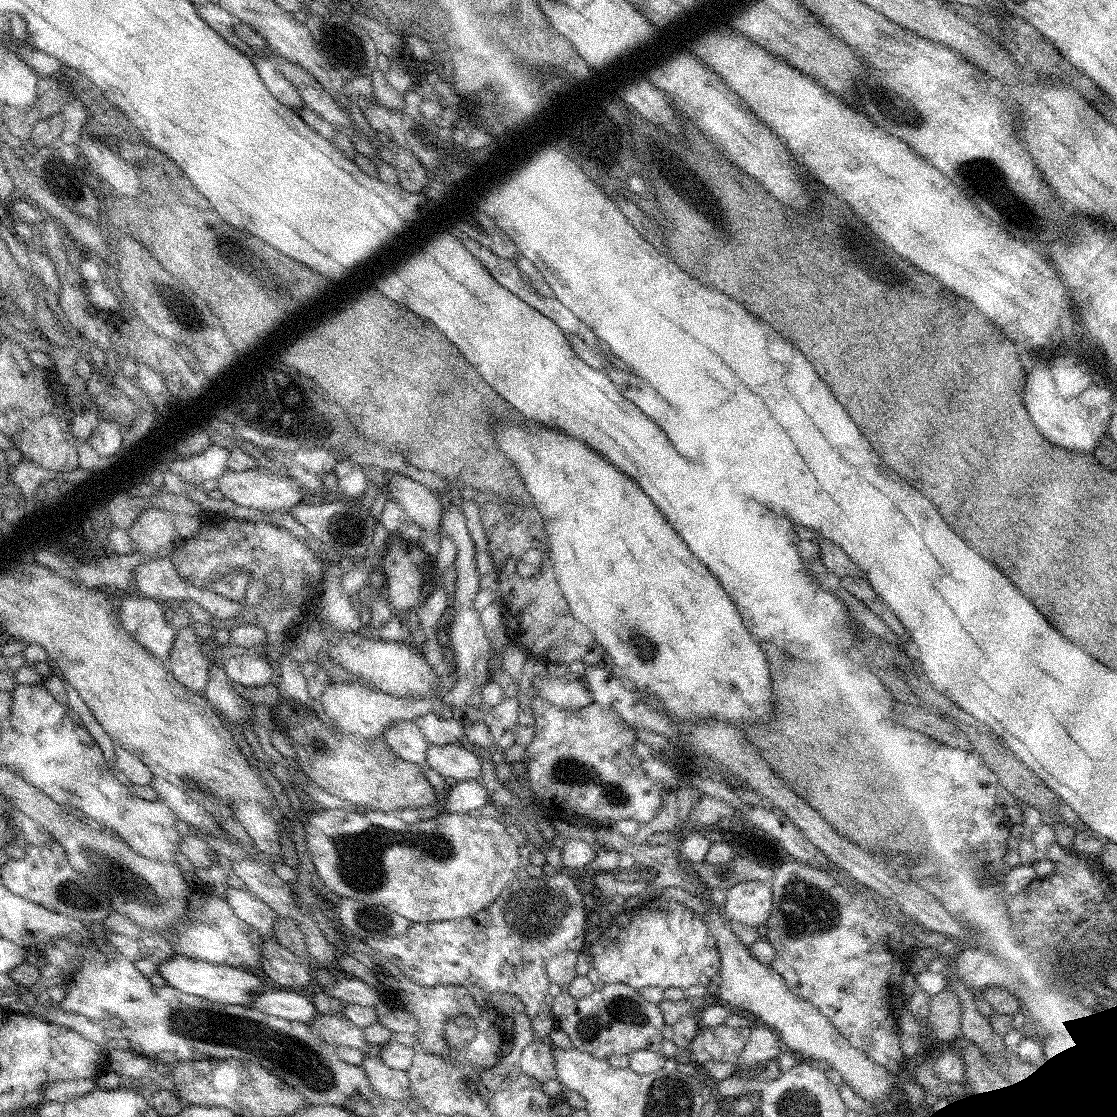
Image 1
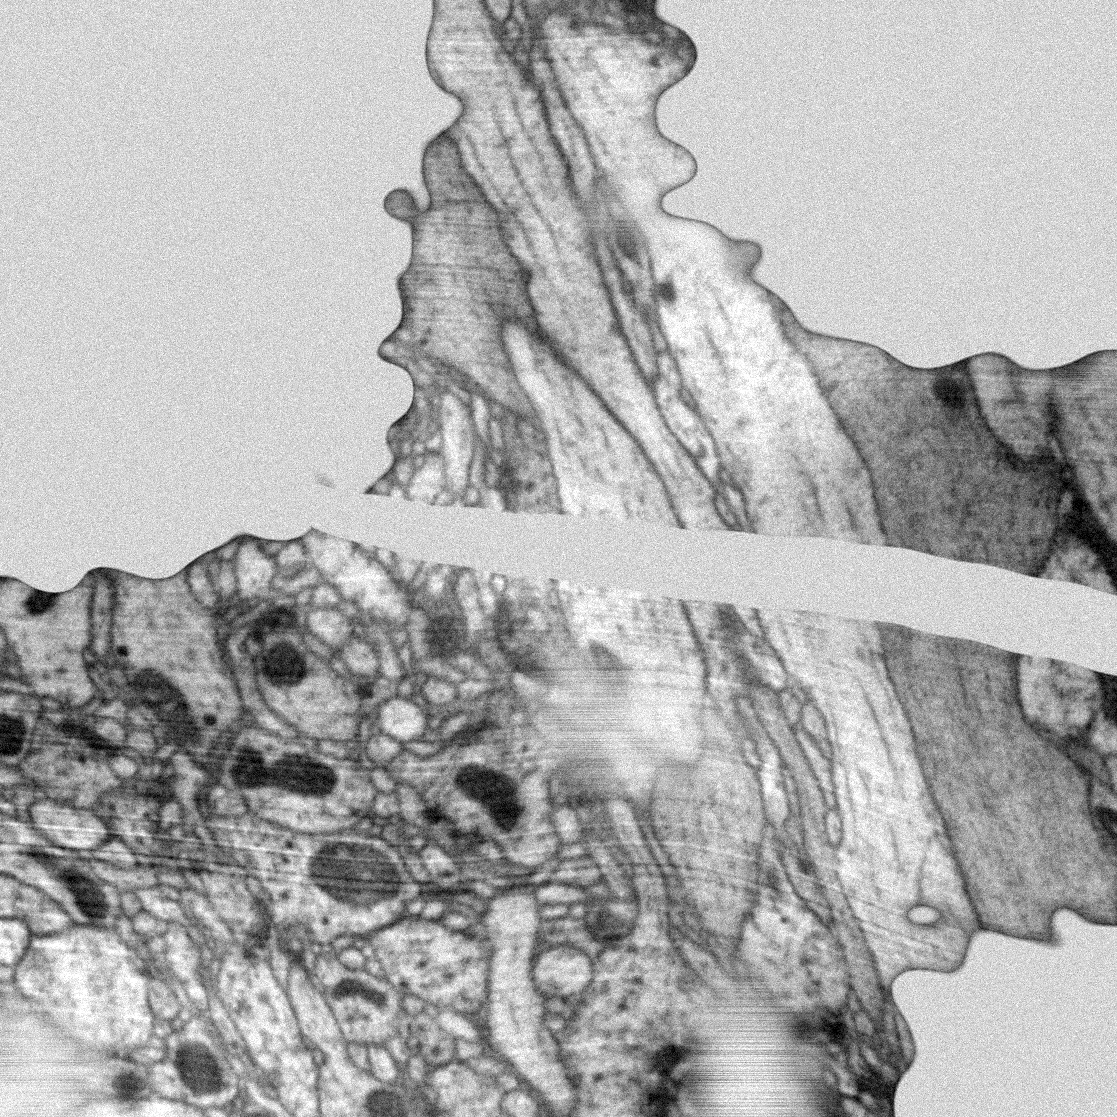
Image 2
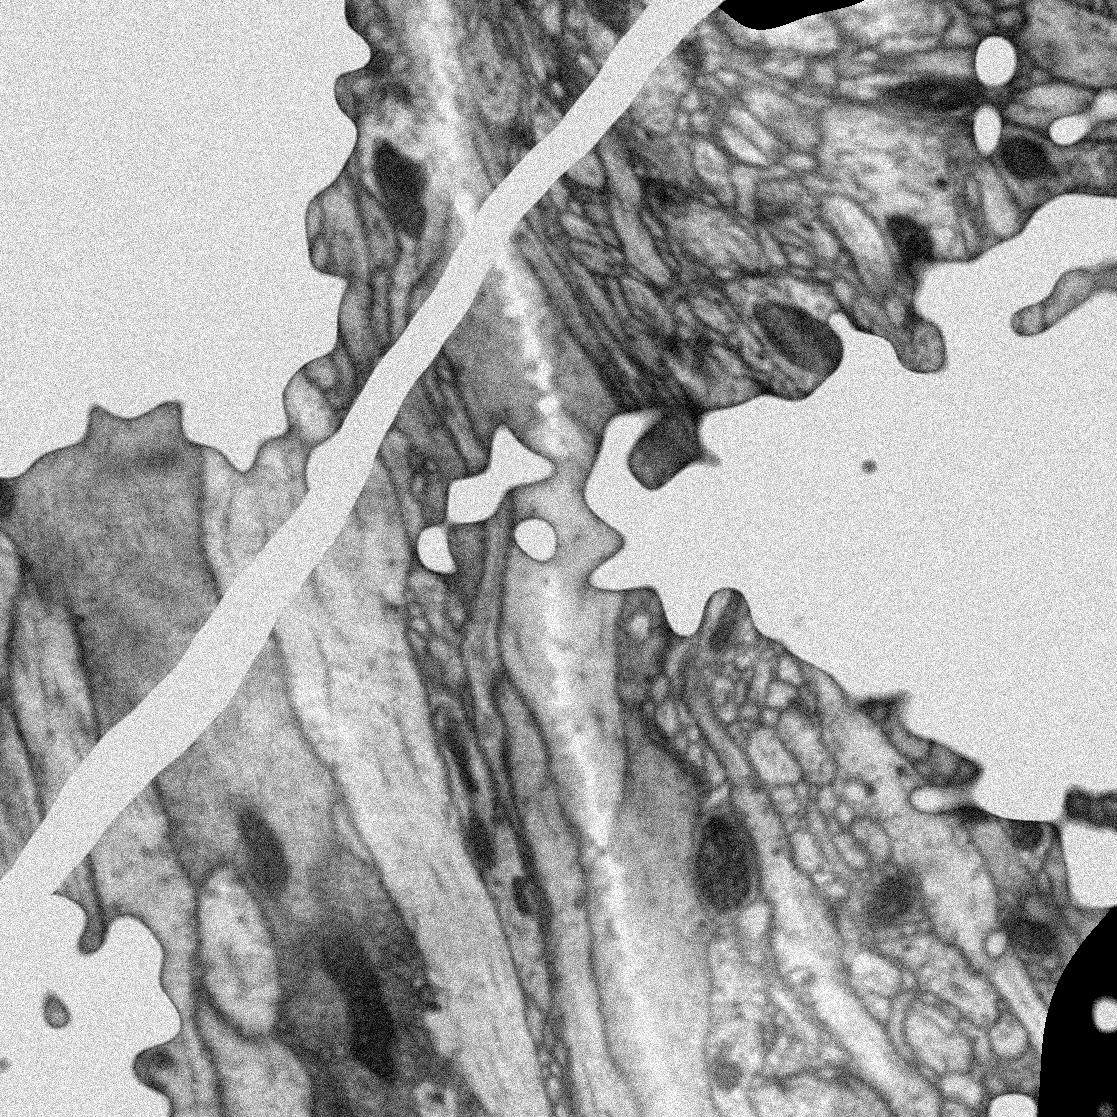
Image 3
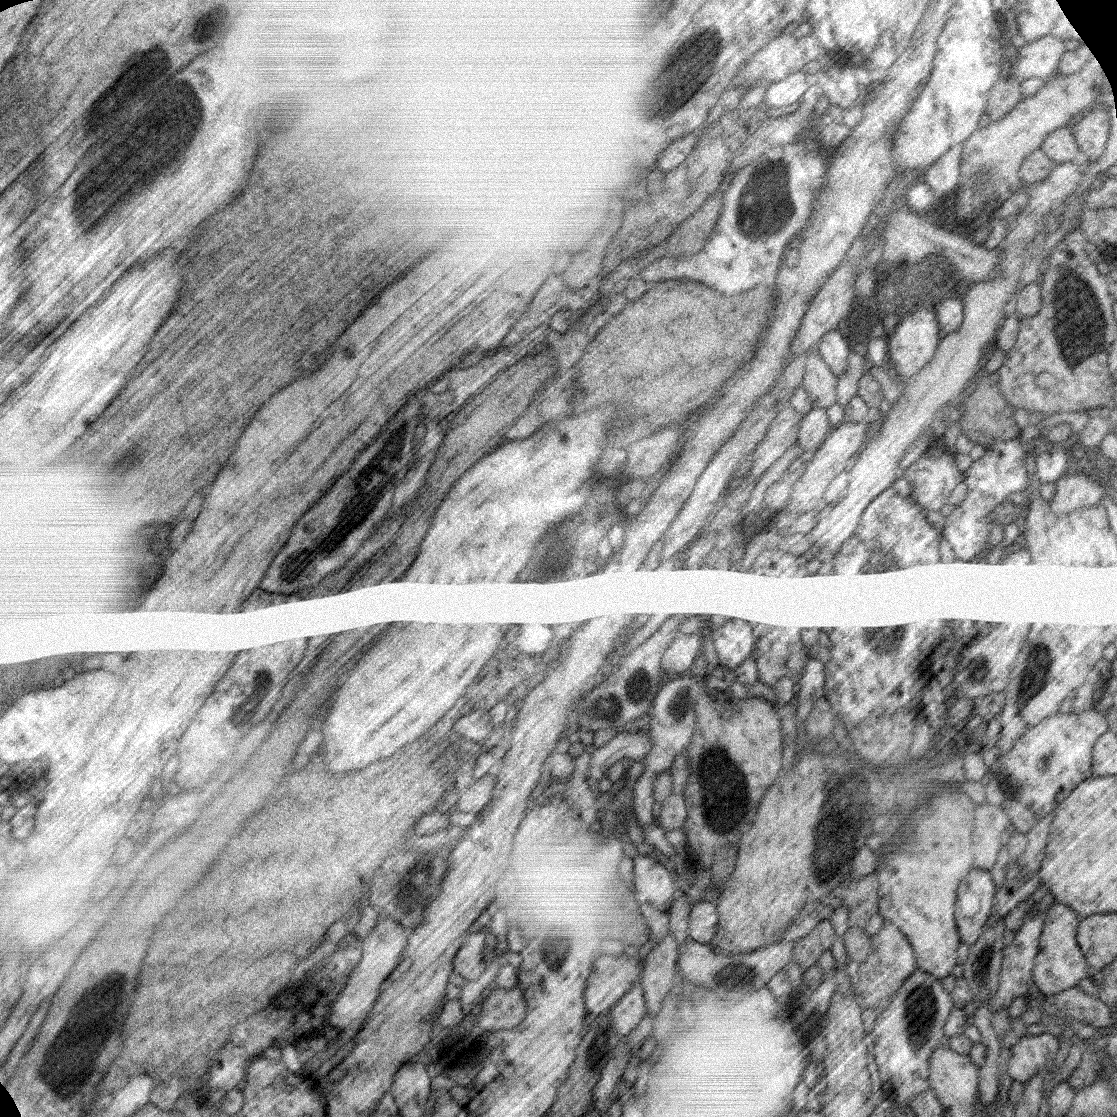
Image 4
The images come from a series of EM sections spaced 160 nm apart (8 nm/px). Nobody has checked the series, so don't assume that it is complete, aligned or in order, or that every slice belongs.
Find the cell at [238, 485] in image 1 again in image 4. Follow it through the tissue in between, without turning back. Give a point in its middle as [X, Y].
[545, 827]

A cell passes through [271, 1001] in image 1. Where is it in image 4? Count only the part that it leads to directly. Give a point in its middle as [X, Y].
[990, 821]

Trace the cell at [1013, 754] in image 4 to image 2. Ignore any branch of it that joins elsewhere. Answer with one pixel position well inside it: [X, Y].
[183, 957]

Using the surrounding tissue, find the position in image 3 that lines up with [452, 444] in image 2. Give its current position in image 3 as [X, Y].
[706, 661]

